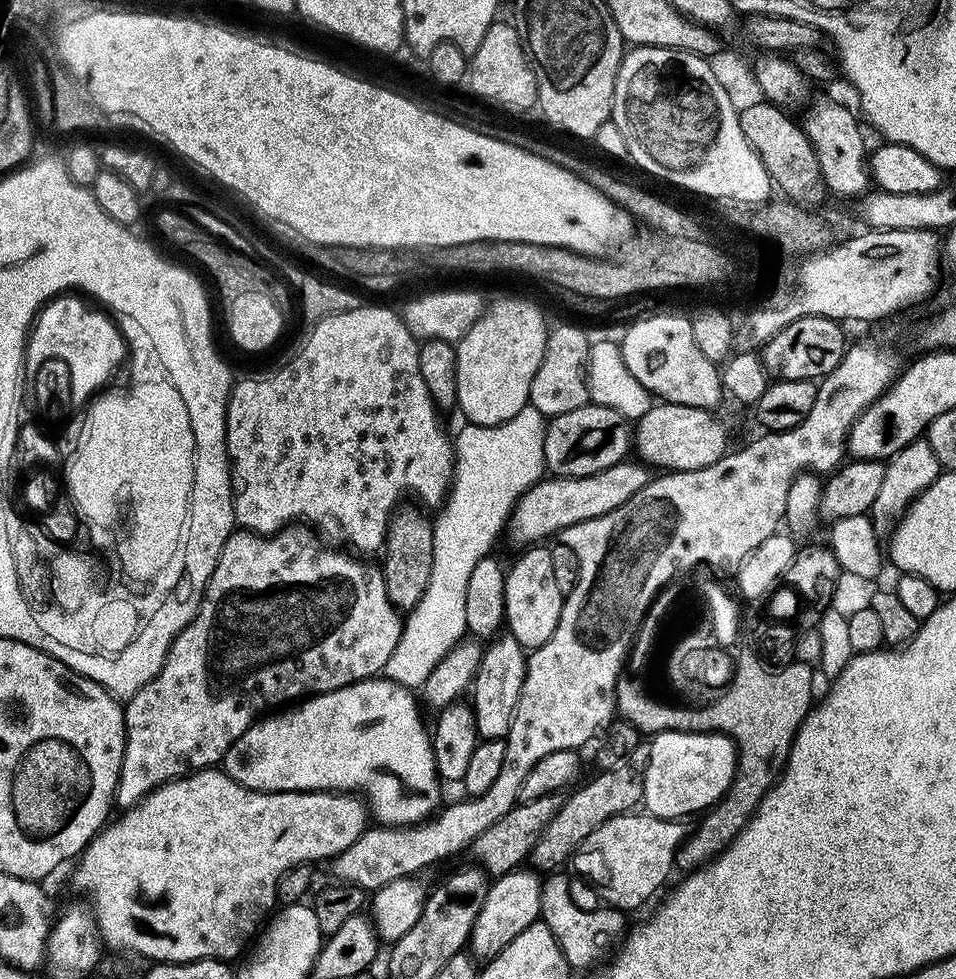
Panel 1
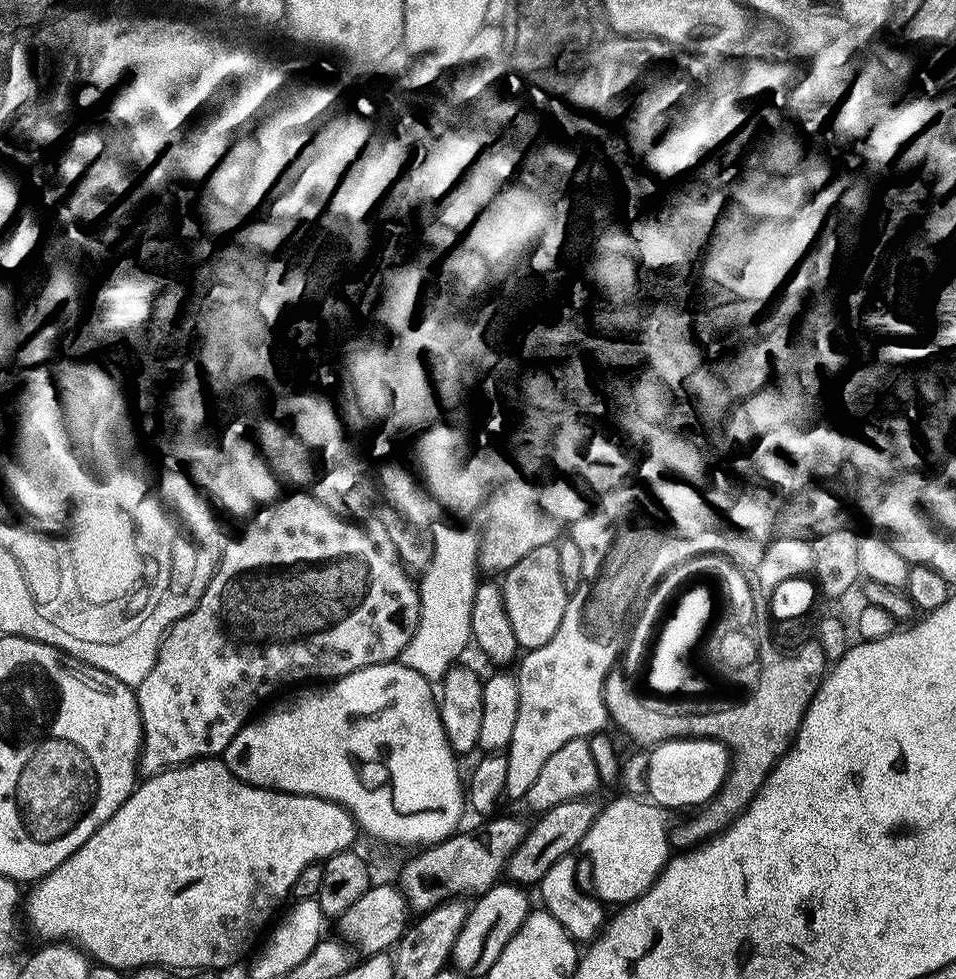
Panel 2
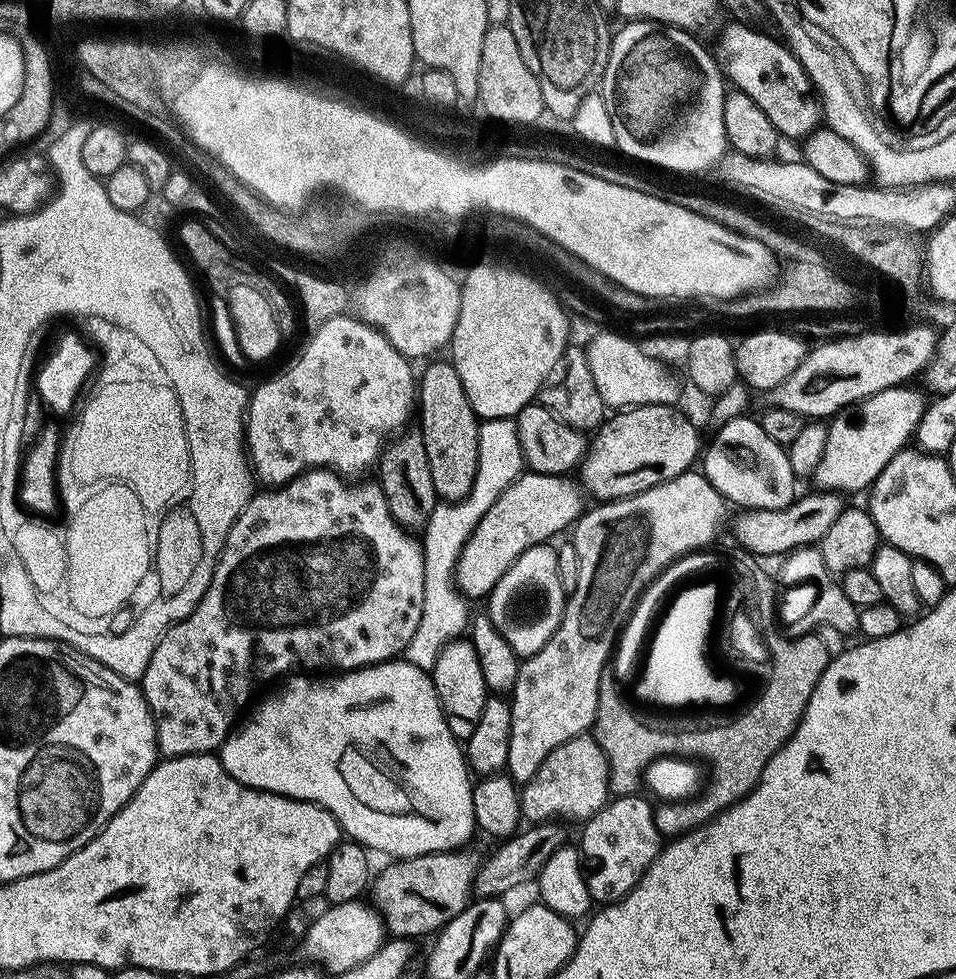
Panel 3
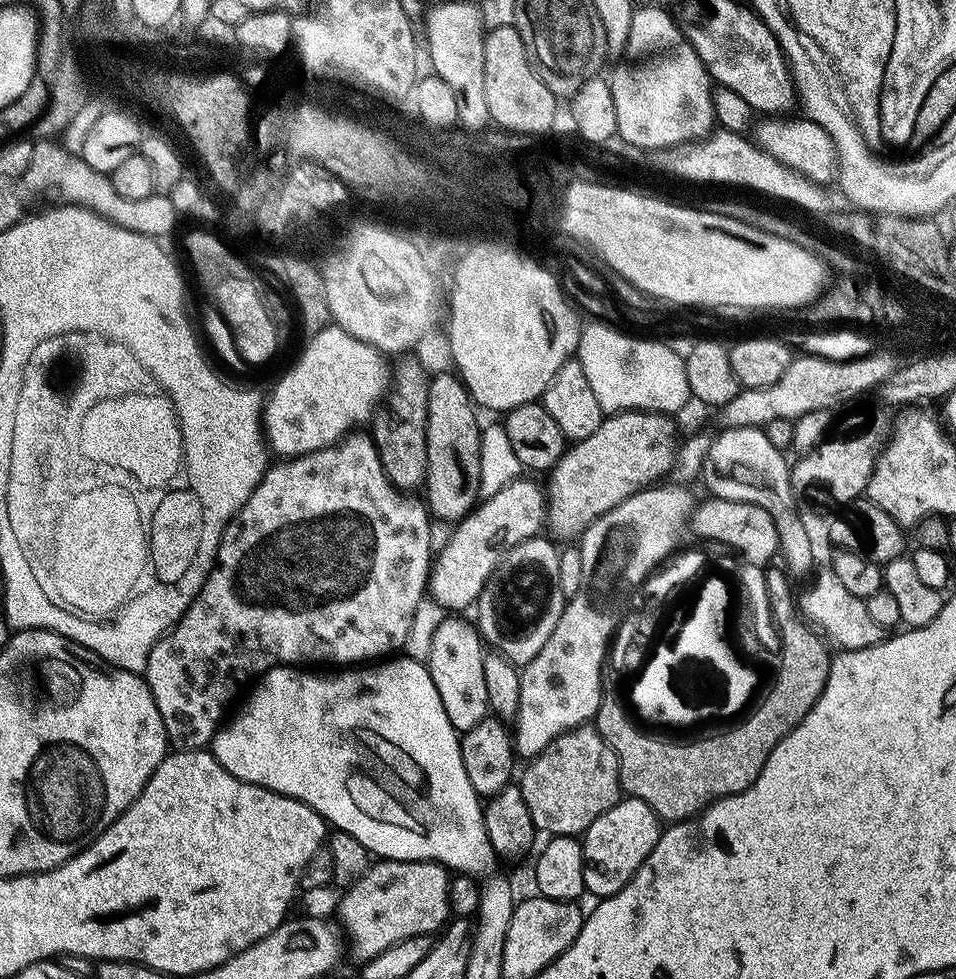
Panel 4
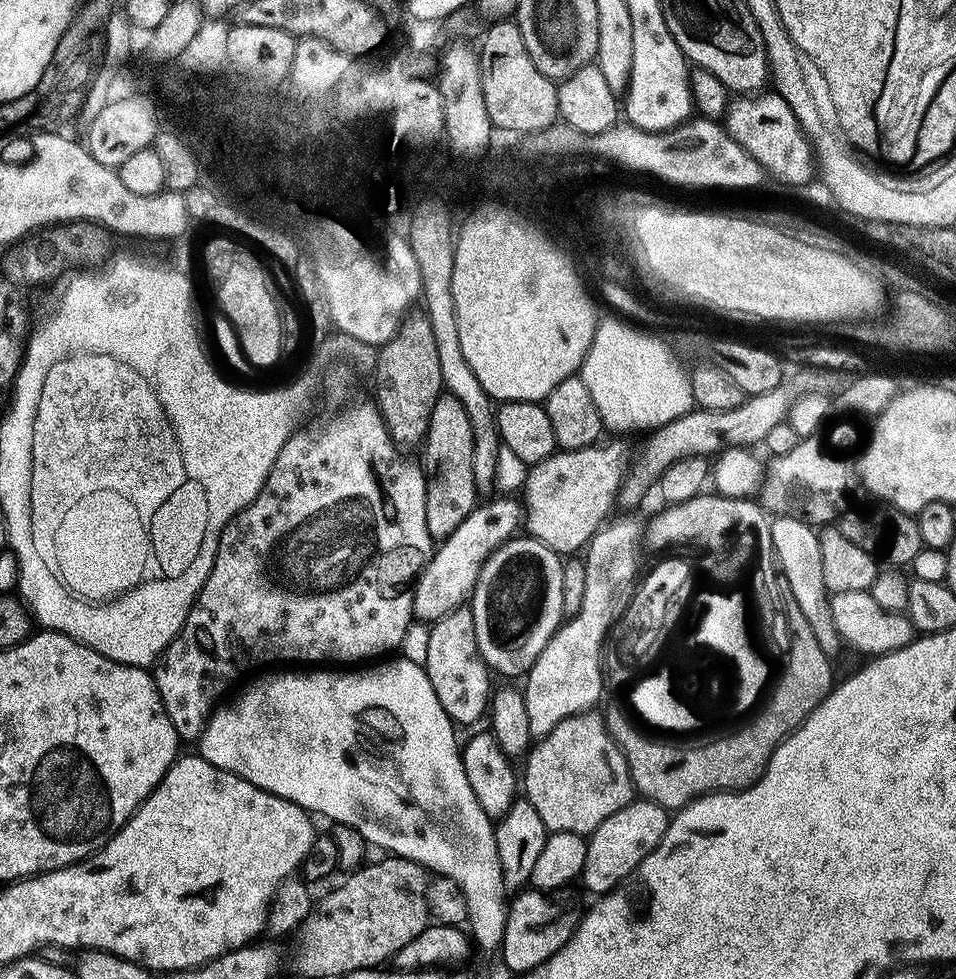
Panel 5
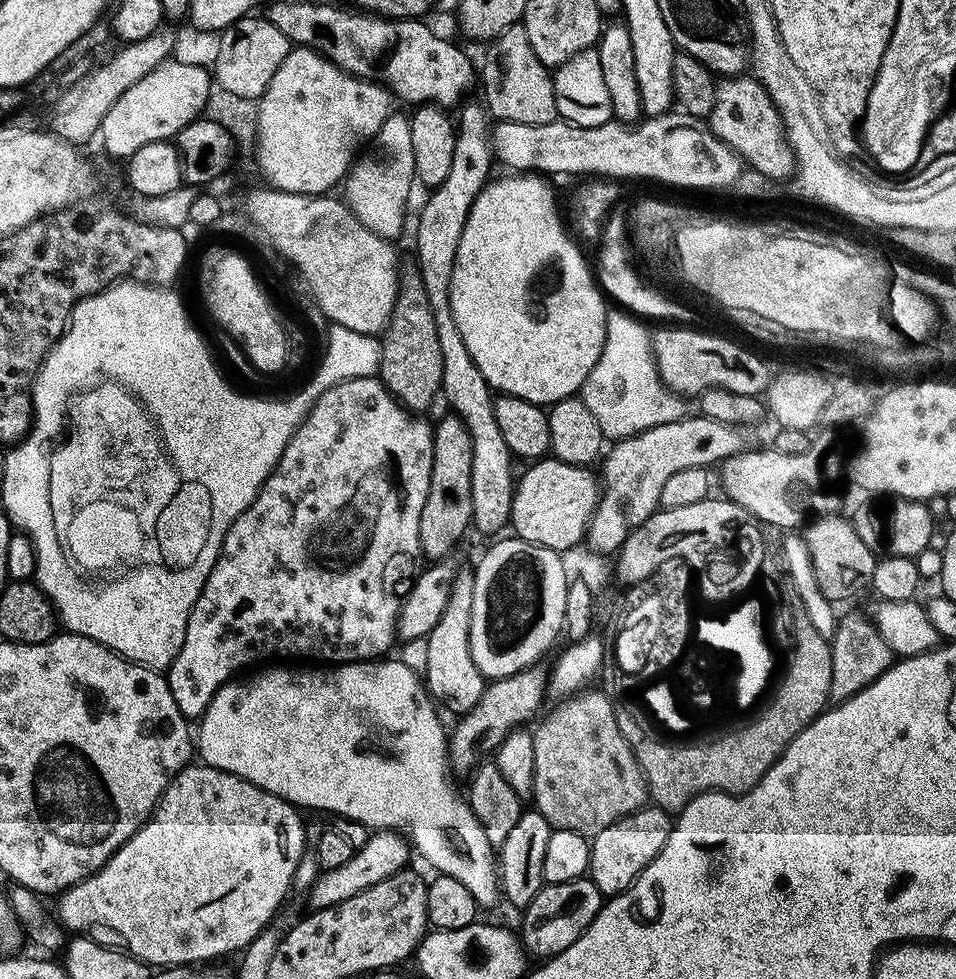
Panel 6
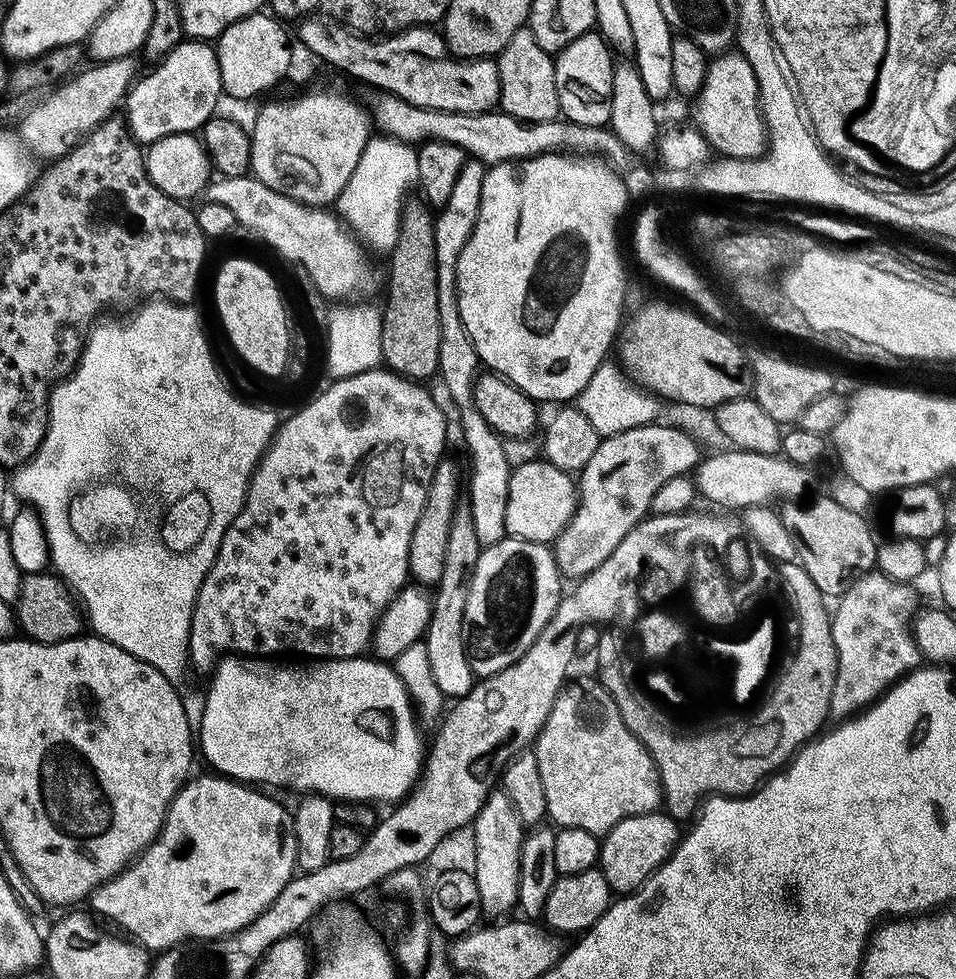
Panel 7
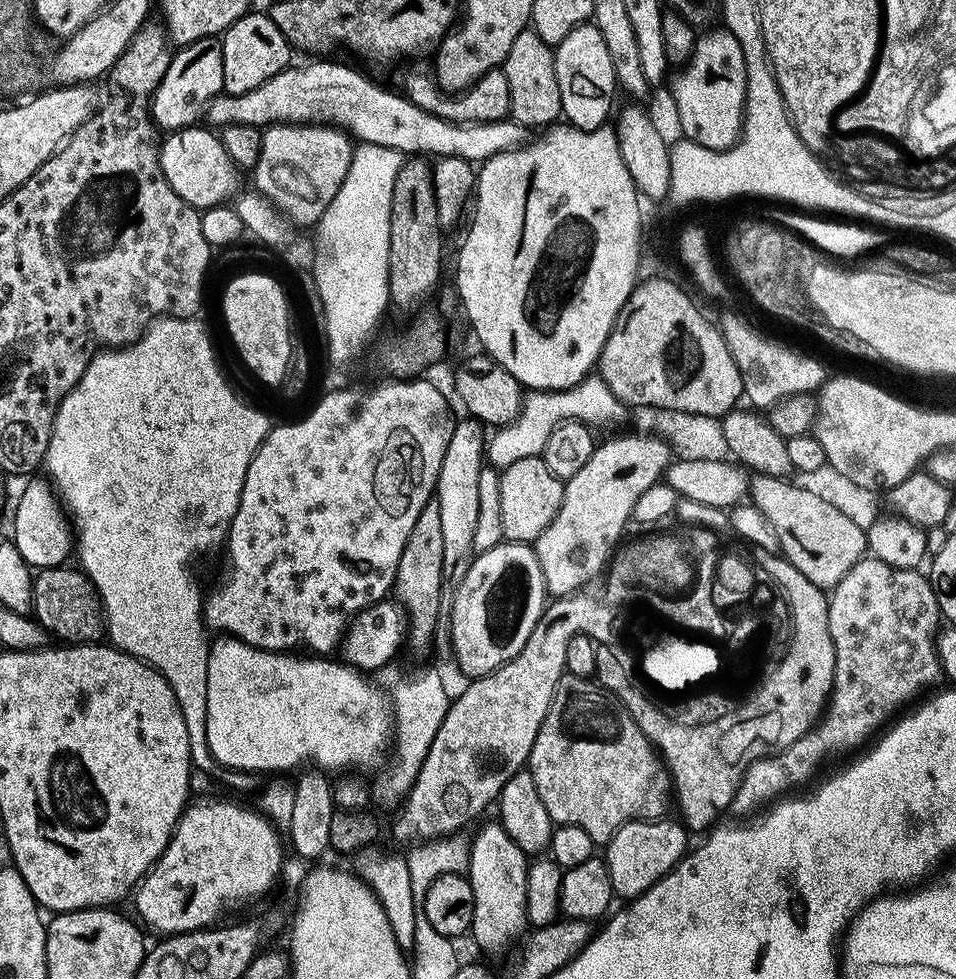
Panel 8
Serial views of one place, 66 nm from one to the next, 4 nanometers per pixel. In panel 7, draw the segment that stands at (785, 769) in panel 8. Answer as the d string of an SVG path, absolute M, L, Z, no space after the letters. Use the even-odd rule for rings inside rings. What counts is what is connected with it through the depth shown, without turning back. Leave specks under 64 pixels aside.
M873 570L853 580L844 594L839 597L840 605L837 606L836 612L834 608L830 616L832 637L836 647L836 681L832 691L833 709L841 708L842 711L848 712L844 714L863 710L869 704L879 700L889 686L913 671L914 665L921 659L921 653L916 647L910 629L910 619L917 611L914 589L912 584L899 584L898 581L891 580L889 576L883 576L879 570Z

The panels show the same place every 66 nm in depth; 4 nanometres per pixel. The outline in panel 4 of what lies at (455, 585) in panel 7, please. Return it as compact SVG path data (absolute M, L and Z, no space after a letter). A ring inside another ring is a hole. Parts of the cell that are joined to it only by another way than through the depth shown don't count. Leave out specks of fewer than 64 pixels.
M456 614L443 618L433 634L430 654L426 661L428 672L434 679L435 689L446 707L447 717L460 734L477 725L490 710L486 681L483 679L482 662L486 655L483 637L477 625L464 618Z

